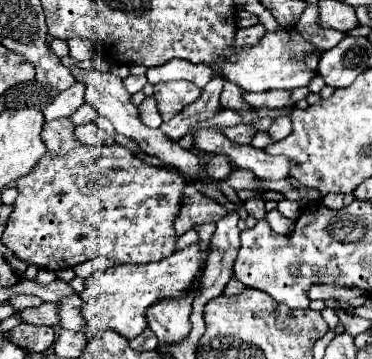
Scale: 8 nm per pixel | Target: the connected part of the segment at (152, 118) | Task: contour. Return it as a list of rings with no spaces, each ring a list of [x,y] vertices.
[[[146,97],[146,99],[142,101],[142,105],[138,105],[138,117],[140,117],[140,121],[142,121],[144,125],[148,125],[148,127],[152,127],[152,129],[158,129],[158,127],[162,125],[162,117],[160,117],[160,113],[158,113],[158,109],[156,109],[154,97]]]

